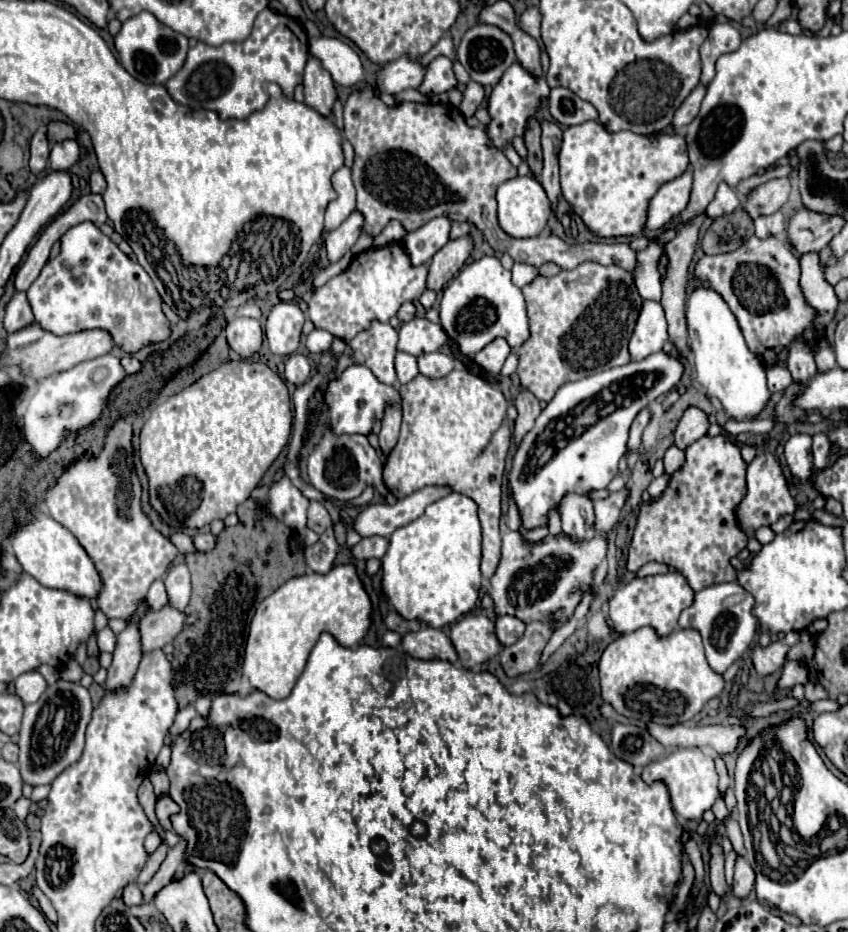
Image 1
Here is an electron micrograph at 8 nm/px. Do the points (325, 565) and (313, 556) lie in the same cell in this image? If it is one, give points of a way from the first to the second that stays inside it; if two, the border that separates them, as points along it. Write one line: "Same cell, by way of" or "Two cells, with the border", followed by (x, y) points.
Same cell, by way of (319, 563)

